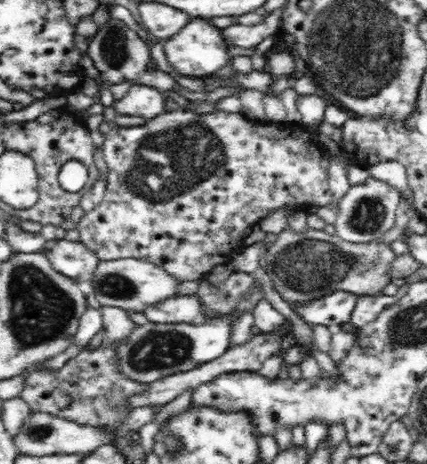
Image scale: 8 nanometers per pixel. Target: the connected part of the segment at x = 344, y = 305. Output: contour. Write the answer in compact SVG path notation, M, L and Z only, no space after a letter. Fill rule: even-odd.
M334 290L330 294L314 296L308 300L291 300L287 295L286 301L305 322L311 325L324 324L332 328L348 320L354 308L356 296L346 291Z

